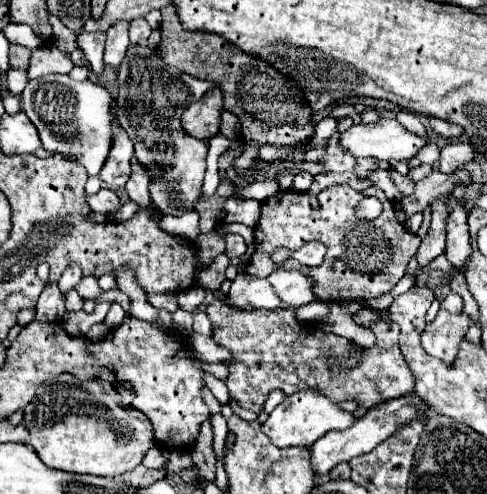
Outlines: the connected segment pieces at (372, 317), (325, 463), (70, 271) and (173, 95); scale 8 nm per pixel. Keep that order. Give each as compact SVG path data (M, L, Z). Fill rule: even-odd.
M360 308L356 314L352 314L352 318L354 318L354 322L356 322L356 324L372 326L374 322L382 320L382 314L380 314L378 310L374 310L374 308Z
M410 394L410 396L404 396L404 398L394 398L394 400L388 400L384 404L378 404L376 408L370 408L368 414L362 416L362 418L358 418L352 428L324 434L320 440L316 440L310 446L310 456L312 456L310 466L312 466L314 474L318 478L322 478L336 464L350 462L356 456L362 456L366 452L372 452L380 442L384 442L398 428L398 424L406 424L408 420L418 418L418 410L426 410L426 406L422 404L422 400L416 394Z
M76 266L66 268L66 272L64 272L64 274L62 274L62 278L58 280L58 288L60 288L60 292L62 292L62 294L66 294L66 292L74 290L74 288L76 288L76 284L80 282L80 278L82 278L80 268L76 268Z
M130 44L118 68L116 120L134 142L136 158L150 168L150 196L154 206L170 216L182 216L192 210L202 194L208 144L192 138L182 128L180 118L184 108L196 102L208 88L210 82L178 72L178 68L168 66L154 48L144 44Z

